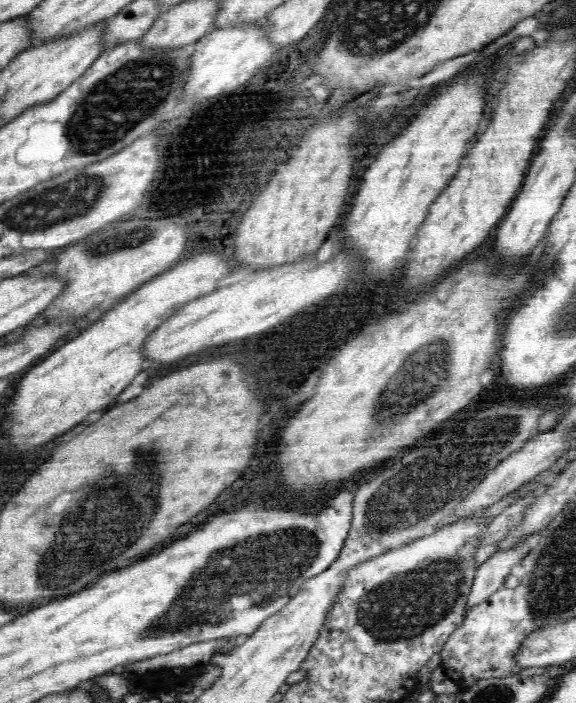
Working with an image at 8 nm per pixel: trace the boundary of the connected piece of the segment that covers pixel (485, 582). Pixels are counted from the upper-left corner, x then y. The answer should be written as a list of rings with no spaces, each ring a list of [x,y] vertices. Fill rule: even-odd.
[[[532,536],[526,541],[508,548],[508,550],[497,551],[488,557],[475,572],[473,578],[472,590],[468,598],[468,611],[473,607],[481,605],[490,598],[498,589],[504,589],[504,581],[511,568],[515,564],[520,564],[521,560],[530,552],[531,548],[538,540],[537,536]]]

